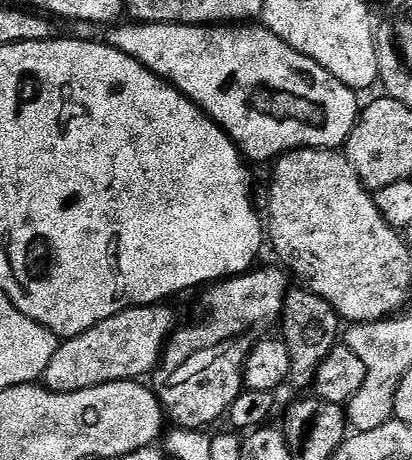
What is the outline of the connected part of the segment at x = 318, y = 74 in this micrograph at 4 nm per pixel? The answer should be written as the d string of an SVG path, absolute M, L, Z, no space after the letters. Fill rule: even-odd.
M229 22L227 24L149 24L121 23L113 27L107 43L122 54L134 58L178 89L236 142L245 161L257 160L264 164L275 161L286 152L297 148L343 149L350 130L354 130L358 115L357 93L347 88L334 74L322 70L318 62L298 54L282 38L274 35L259 22Z

